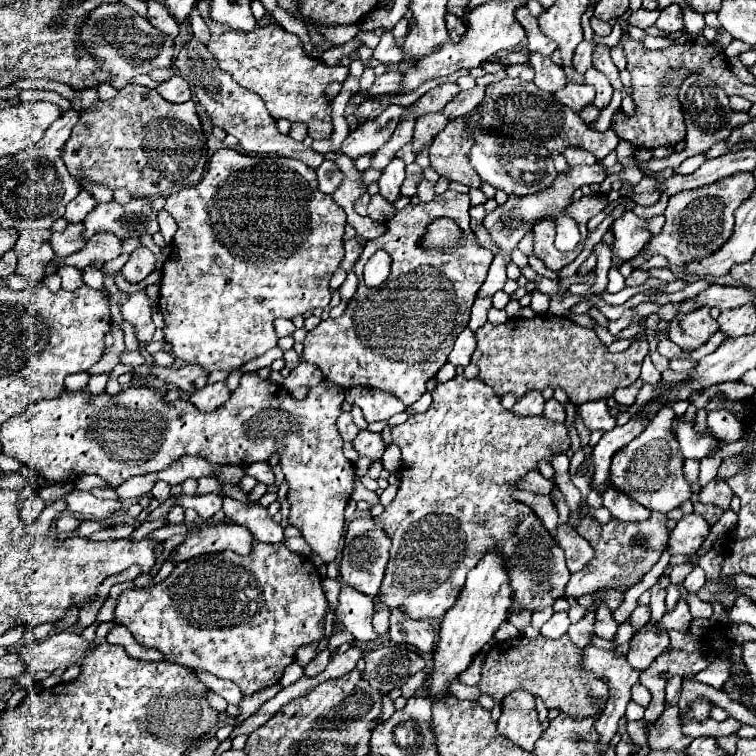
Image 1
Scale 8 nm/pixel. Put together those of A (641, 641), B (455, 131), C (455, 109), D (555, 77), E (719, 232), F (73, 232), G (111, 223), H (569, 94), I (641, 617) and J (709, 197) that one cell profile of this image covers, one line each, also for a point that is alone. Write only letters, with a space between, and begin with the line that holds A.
A
B
C
D
E J
F
G
H
I

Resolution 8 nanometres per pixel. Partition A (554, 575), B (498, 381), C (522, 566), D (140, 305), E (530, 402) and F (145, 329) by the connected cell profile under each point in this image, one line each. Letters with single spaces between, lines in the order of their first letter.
A C
B
D F
E

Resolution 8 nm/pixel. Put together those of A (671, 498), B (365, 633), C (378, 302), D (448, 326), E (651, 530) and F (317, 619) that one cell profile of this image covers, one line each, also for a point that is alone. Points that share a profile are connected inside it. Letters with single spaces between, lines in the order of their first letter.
A
B
C D
E
F

